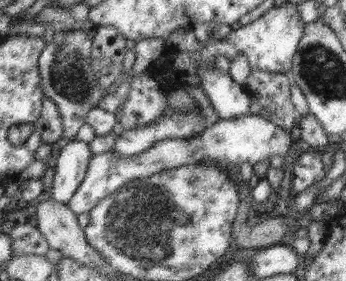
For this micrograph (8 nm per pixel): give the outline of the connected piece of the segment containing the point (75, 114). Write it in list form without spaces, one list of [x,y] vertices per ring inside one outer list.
[[[92,28],[55,32],[53,43],[49,43],[38,57],[40,86],[45,96],[57,104],[63,118],[62,137],[75,139],[79,128],[85,124],[87,114],[97,108],[105,90],[99,85],[91,67]]]

